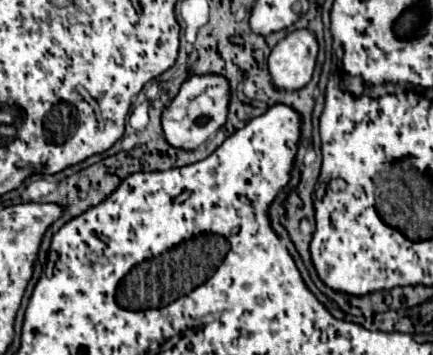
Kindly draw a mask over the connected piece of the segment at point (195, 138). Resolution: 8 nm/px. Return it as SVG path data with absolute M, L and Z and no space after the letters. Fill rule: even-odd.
M194 75L190 77L180 93L166 105L162 113L162 129L168 145L174 149L194 151L200 143L204 143L210 135L214 135L224 123L228 113L228 81L220 75Z

